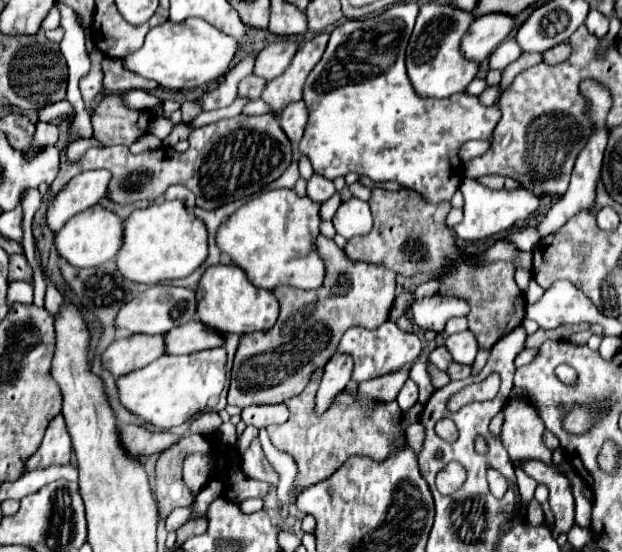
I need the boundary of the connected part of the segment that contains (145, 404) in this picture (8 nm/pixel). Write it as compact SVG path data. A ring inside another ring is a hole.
M225 348L201 350L187 356L165 354L151 362L149 366L135 370L127 376L121 376L117 380L121 404L135 416L163 430L181 426L195 414L203 412L211 398L219 398L221 390L225 388L225 364L227 364Z

